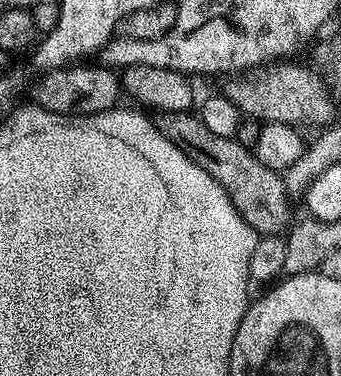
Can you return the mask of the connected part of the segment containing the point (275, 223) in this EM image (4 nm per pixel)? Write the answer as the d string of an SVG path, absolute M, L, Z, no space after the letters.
M187 110L159 112L154 121L158 132L162 132L166 140L182 148L182 152L186 152L186 156L190 156L190 160L202 168L202 172L210 172L214 180L224 185L224 191L230 196L234 208L242 220L256 230L257 235L283 235L289 229L293 218L292 210L288 207L290 196L284 188L284 179L277 171L266 168L266 164L262 164L249 147L236 141L235 137L227 138L210 132L199 116Z

